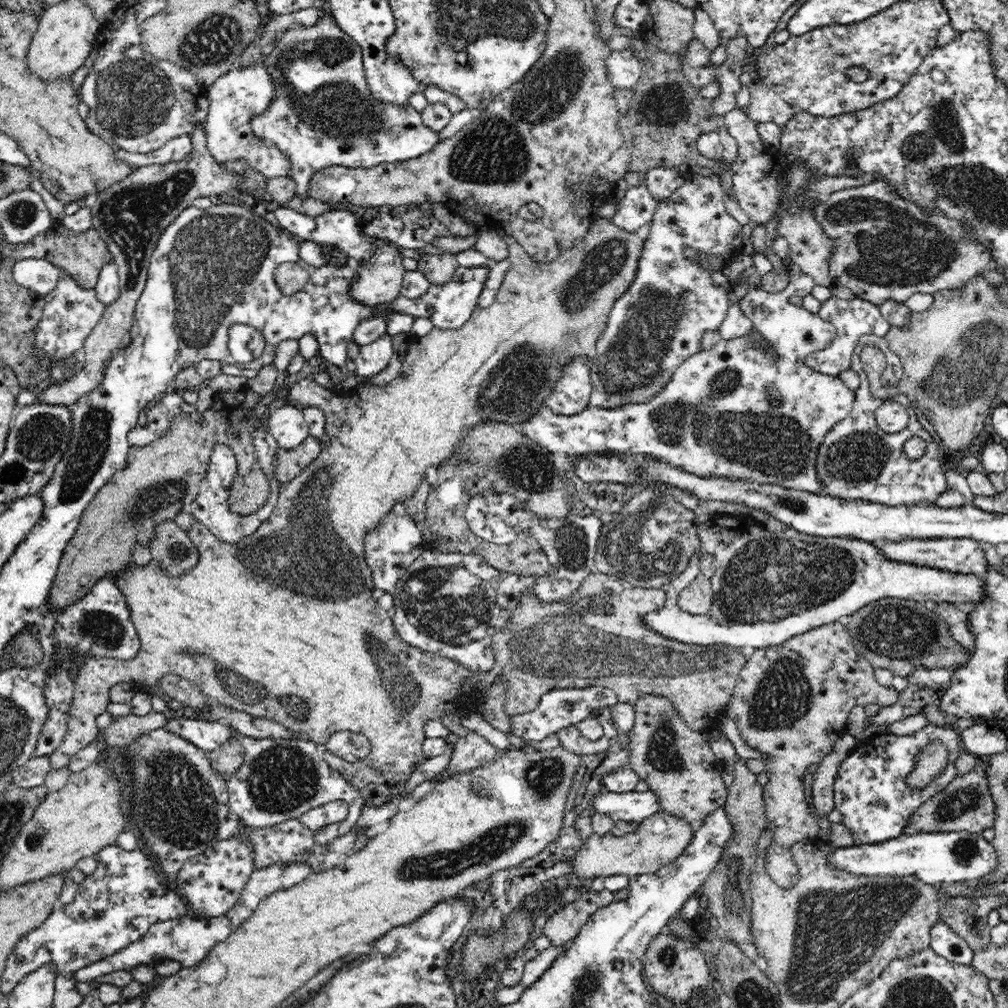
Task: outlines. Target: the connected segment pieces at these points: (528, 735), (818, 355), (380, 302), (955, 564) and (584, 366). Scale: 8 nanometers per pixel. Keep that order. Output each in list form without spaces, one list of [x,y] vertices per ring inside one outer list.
[[[589,686],[576,688],[552,689],[542,695],[538,701],[538,706],[530,712],[510,716],[510,730],[514,736],[519,736],[527,742],[538,742],[546,736],[555,733],[558,729],[563,729],[581,720],[588,719],[594,709],[600,707],[611,707],[618,704],[616,693],[608,687]]]
[[[835,297],[828,298],[828,300],[822,302],[821,308],[816,314],[836,328],[837,336],[832,343],[824,348],[825,350],[811,353],[805,359],[805,364],[810,369],[829,376],[838,377],[842,372],[851,369],[851,359],[853,358],[857,342],[862,336],[875,335],[885,337],[891,328],[890,322],[885,320],[877,305],[858,297],[854,298],[854,300],[840,300],[840,298]]]
[[[384,242],[377,246],[374,254],[368,260],[354,264],[354,280],[350,282],[351,299],[355,303],[367,307],[378,307],[391,304],[400,296],[404,273],[403,256],[398,246]]]
[[[929,538],[913,541],[885,541],[883,551],[878,549],[884,557],[908,564],[937,568],[944,571],[975,575],[985,579],[988,574],[988,561],[985,557],[981,542],[973,538]]]
[[[589,356],[568,358],[545,404],[562,416],[574,416],[588,408],[592,392],[592,371]]]

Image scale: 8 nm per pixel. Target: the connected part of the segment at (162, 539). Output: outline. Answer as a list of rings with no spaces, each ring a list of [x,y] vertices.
[[[164,522],[150,543],[151,556],[169,576],[182,576],[198,562],[199,552],[187,531],[175,522]]]

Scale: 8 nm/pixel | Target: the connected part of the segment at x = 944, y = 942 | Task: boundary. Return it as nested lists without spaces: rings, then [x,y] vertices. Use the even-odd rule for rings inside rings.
[[[938,923],[934,924],[930,931],[931,942],[929,946],[938,956],[956,964],[970,965],[974,951],[959,935],[956,935],[950,926]]]

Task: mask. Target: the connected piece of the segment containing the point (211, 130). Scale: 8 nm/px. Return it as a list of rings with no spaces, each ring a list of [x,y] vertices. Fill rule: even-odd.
[[[267,53],[262,54],[262,57],[258,58],[254,65],[248,67],[230,69],[225,75],[217,78],[207,88],[207,118],[206,125],[203,128],[205,146],[210,155],[216,159],[217,163],[224,164],[234,159],[242,159],[246,163],[250,164],[250,168],[256,171],[260,171],[267,178],[278,178],[278,176],[285,175],[289,169],[289,160],[274,149],[269,142],[264,142],[260,137],[256,137],[253,131],[250,130],[250,120],[254,115],[264,112],[270,102],[275,98],[275,88],[271,84],[271,78],[267,76],[265,68],[258,66],[258,60],[263,60],[263,56]]]

